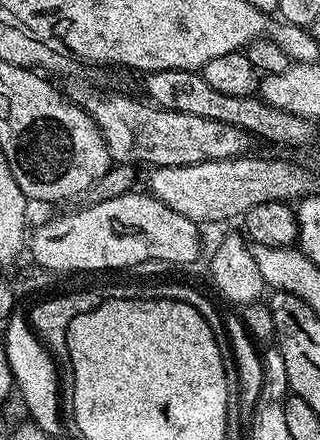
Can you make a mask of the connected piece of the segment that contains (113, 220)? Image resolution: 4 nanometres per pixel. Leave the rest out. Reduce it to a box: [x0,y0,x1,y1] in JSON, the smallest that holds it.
[30,192,200,272]

